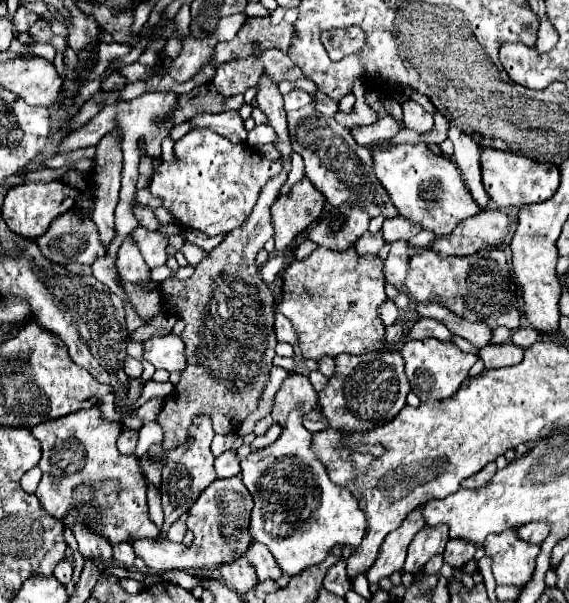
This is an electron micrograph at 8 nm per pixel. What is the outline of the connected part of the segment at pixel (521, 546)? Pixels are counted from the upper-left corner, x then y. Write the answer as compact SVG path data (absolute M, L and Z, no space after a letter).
M515 531L489 535L489 539L485 541L485 551L493 559L493 575L497 585L525 585L533 575L539 549L539 545L517 539Z

